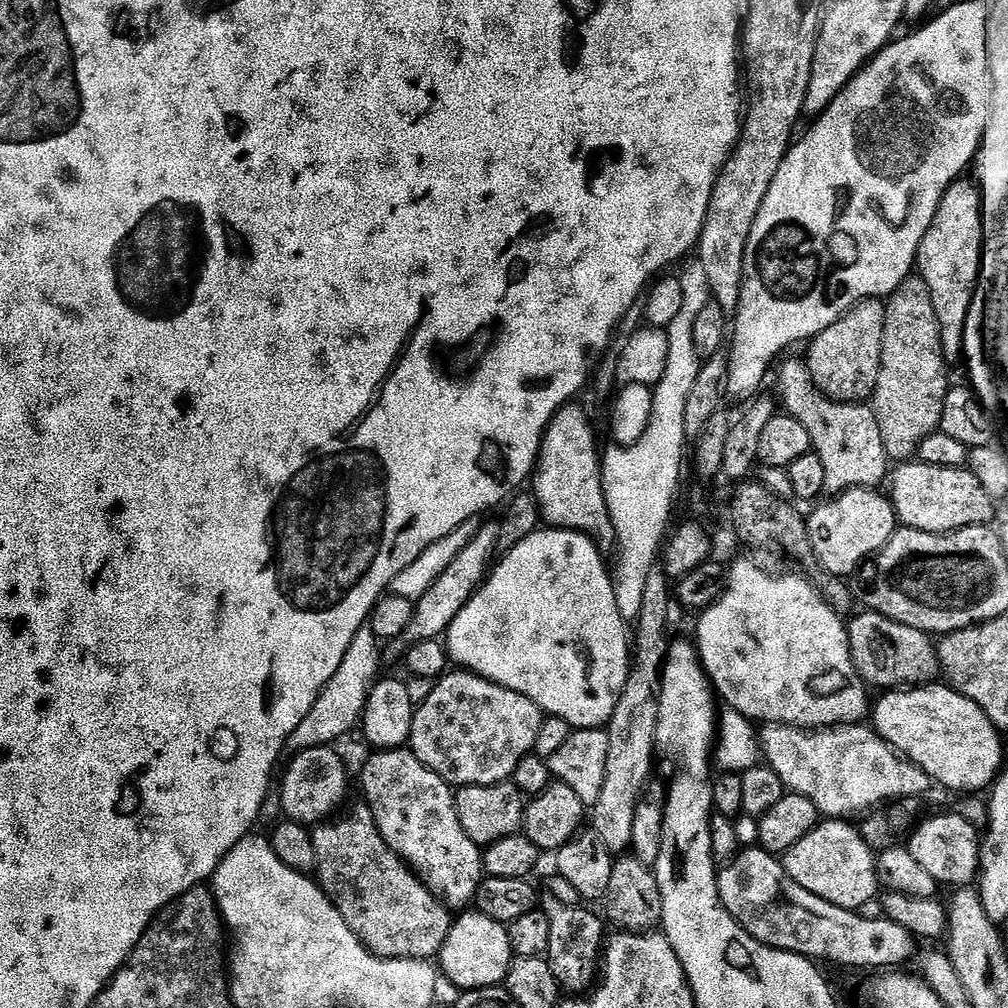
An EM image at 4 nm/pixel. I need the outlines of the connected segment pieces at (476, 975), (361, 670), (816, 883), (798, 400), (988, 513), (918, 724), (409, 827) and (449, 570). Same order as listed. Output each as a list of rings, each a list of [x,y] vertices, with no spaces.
[[[472,910],[465,916],[457,915],[453,919],[452,929],[448,931],[438,957],[438,968],[443,979],[445,976],[456,990],[490,988],[507,981],[513,955],[507,927],[497,917]]]
[[[365,626],[358,630],[354,642],[350,642],[342,658],[342,666],[338,666],[334,678],[330,678],[330,682],[320,692],[315,706],[288,739],[286,748],[289,753],[295,754],[322,744],[331,745],[336,742],[334,740],[342,739],[355,724],[357,727],[361,723],[368,696],[382,672],[379,643],[381,644],[381,641],[371,627]]]
[[[828,818],[817,823],[806,838],[783,853],[782,863],[790,878],[794,878],[798,886],[806,886],[810,894],[818,894],[818,898],[826,898],[826,902],[834,902],[834,906],[860,910],[876,896],[876,856],[861,829],[851,828],[844,822],[840,818]]]
[[[803,359],[788,360],[780,368],[780,396],[779,403],[787,415],[798,418],[806,430],[810,430],[812,446],[818,458],[822,458],[822,470],[826,470],[827,487],[835,490],[847,490],[857,487],[861,482],[880,480],[889,475],[890,457],[886,446],[882,442],[882,430],[878,430],[878,418],[871,407],[864,402],[841,402],[827,392],[817,388],[812,380],[812,372]]]
[[[900,462],[891,469],[890,499],[897,521],[905,528],[923,532],[952,532],[971,524],[984,524],[992,516],[993,497],[967,467],[943,468],[923,462]]]
[[[936,683],[885,691],[870,712],[874,730],[942,787],[953,788],[959,794],[987,789],[1000,775],[1004,760],[997,725],[971,698],[951,686]]]
[[[389,747],[387,750],[376,750],[372,753],[373,756],[364,764],[364,773],[361,774],[360,780],[364,783],[364,798],[372,809],[382,838],[408,861],[441,900],[452,906],[471,901],[481,880],[486,876],[484,857],[481,845],[475,844],[470,834],[462,830],[462,822],[458,822],[453,789],[438,772],[426,767],[410,750]]]
[[[494,522],[494,524],[485,523],[476,531],[474,538],[470,538],[470,542],[462,546],[462,551],[455,556],[454,562],[450,562],[450,566],[446,566],[446,571],[439,576],[438,582],[434,582],[434,586],[430,586],[430,590],[426,590],[426,594],[415,601],[413,617],[410,618],[408,628],[402,632],[408,644],[417,644],[419,640],[435,640],[447,633],[454,618],[458,618],[464,603],[484,583],[494,564],[496,547],[501,547],[501,544],[500,524]]]

